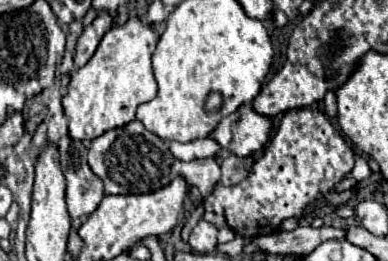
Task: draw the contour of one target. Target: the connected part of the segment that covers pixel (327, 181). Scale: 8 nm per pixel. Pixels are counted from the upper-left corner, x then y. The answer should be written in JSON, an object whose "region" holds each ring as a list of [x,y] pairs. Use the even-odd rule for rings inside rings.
{"region":[[[317,109],[287,111],[267,143],[263,157],[259,157],[251,167],[249,177],[233,187],[223,187],[219,183],[205,199],[205,211],[223,215],[227,225],[241,237],[253,239],[259,235],[269,235],[279,231],[281,223],[289,217],[303,219],[307,205],[321,197],[333,207],[355,199],[355,189],[341,193],[335,191],[335,185],[351,173],[353,163],[353,149],[327,121],[325,113]]]}

